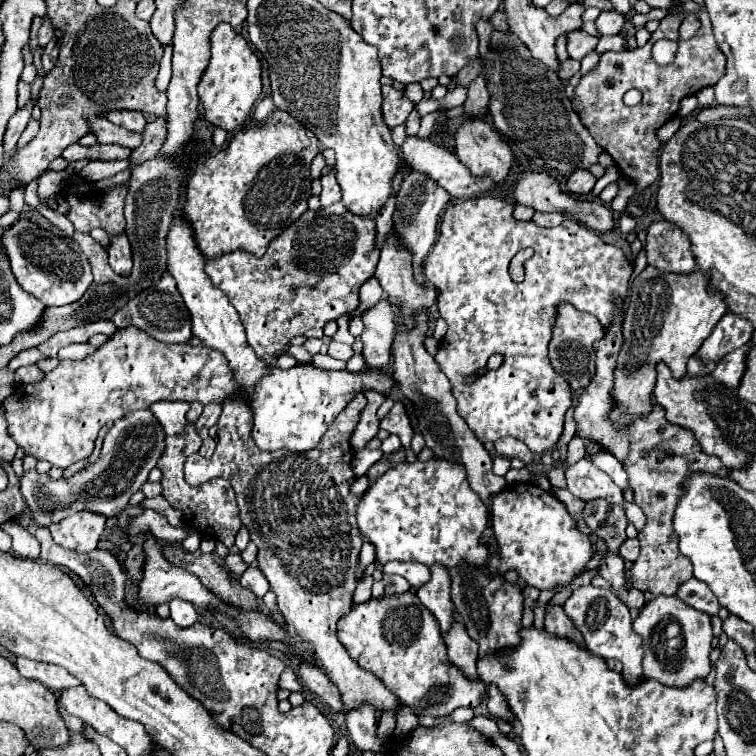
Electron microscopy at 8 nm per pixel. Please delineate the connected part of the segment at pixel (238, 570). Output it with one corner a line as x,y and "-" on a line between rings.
229,554
227,560
225,560
225,566
227,566
227,570
233,572
235,576
241,576
241,574
249,568
249,564
245,564
245,562
241,560
241,556
237,556
237,554

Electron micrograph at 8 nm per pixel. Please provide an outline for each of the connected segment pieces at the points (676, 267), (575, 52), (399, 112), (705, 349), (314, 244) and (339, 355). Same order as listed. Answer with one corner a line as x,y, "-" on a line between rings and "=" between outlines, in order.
657,220
647,228
645,253
647,264
661,272
691,274
697,270
689,238
685,236
685,232
681,232
677,224
669,220
=
575,30
571,34
567,34
567,52
573,60
581,60
585,54
589,54
591,50
595,50
599,38
587,34
585,30
=
383,86
383,118
389,128
405,124
413,108
415,104
403,92
393,86
=
727,312
717,322
711,336
703,342
703,346
699,348
695,358
701,364
721,360
729,352
733,352
733,350
741,348
743,344
747,344
751,340
753,332
755,330
753,330
753,324
749,324
749,320
745,320
743,316
737,316
735,312
=
337,202
331,206
319,206
317,210
307,208
289,228
285,228
285,232
281,232
281,236
277,236
277,240
273,240
273,244
269,244
261,258
235,250
207,260
205,272
211,282
229,296
229,302
235,306
245,326
249,346
261,358
263,354
275,354
295,336
323,338
323,326
329,320
337,320
359,306
359,288
373,276
379,260
375,238
377,230
371,218
361,220
361,216
353,216
345,210
343,202
=
331,342
329,344
329,356
337,358
337,360
349,360
353,356
353,348
347,344
339,344
339,342

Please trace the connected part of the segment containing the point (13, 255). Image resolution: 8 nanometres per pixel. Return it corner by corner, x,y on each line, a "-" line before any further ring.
19,220
3,236
3,248
9,254
13,274
21,288
47,306
65,306
81,300
93,282
87,256
71,236
65,236
61,232
43,230
29,220

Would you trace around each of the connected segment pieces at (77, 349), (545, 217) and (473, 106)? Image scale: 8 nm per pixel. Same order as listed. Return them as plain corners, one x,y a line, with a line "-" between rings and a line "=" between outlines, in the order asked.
69,344
59,350
57,358
59,360
81,360
85,356
91,356
91,352
95,352
95,350
97,350
97,346
91,346
91,344
=
535,212
533,214
533,222
537,222
537,226
543,228
551,228
551,226
559,226
563,222
561,214
545,214
545,212
=
483,74
479,78
475,78
471,84
469,84
469,94
467,94
467,100
463,104
465,108
465,118
469,116
481,116
481,114
487,114
487,104
489,104
489,92
487,92
487,84
485,84
485,78

